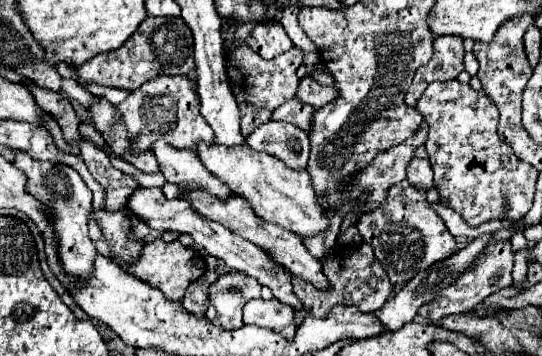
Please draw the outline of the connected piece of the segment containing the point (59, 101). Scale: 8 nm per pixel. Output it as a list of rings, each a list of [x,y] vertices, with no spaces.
[[[37,85],[27,87],[33,95],[37,104],[60,126],[64,140],[71,146],[71,152],[75,155],[80,154],[77,145],[80,134],[78,131],[78,119],[70,99],[62,96],[61,93],[43,89]]]

